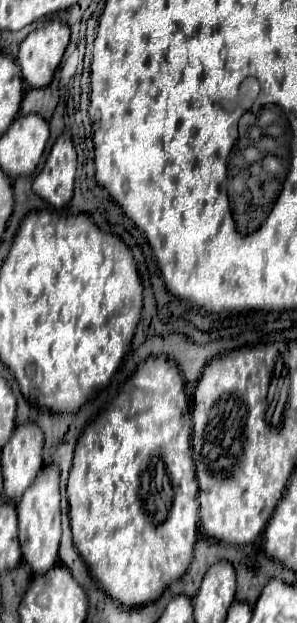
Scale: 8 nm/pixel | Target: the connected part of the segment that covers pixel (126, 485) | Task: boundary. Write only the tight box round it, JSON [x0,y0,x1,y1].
[68,357,198,607]

